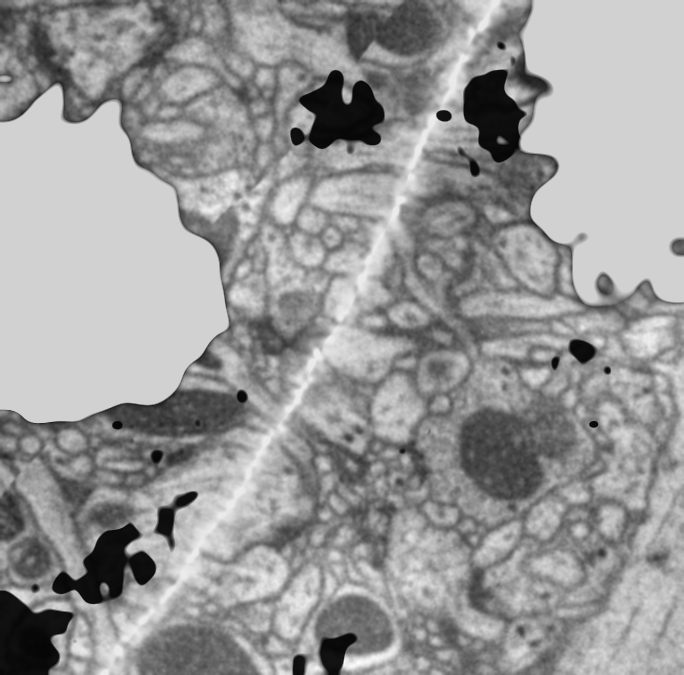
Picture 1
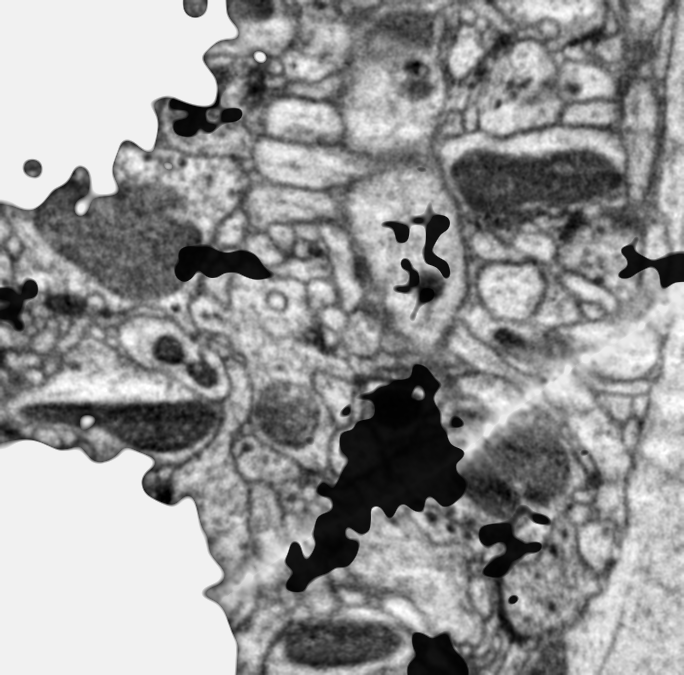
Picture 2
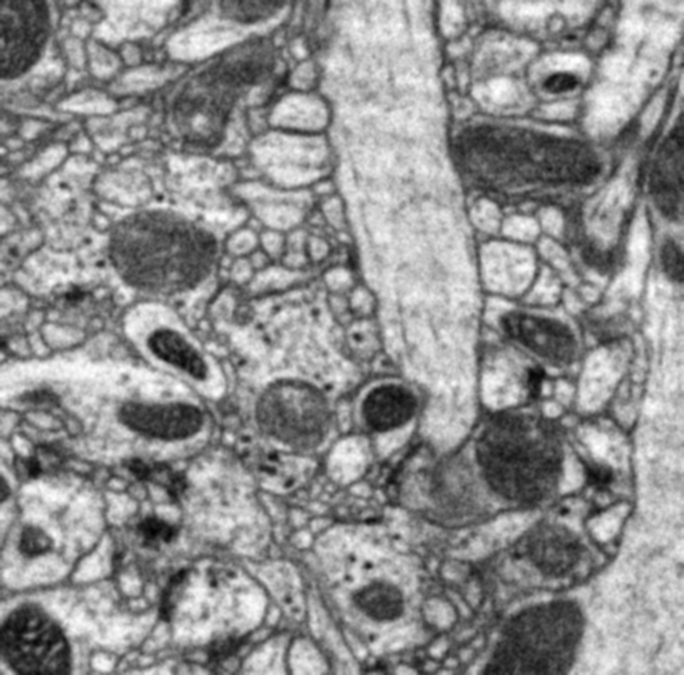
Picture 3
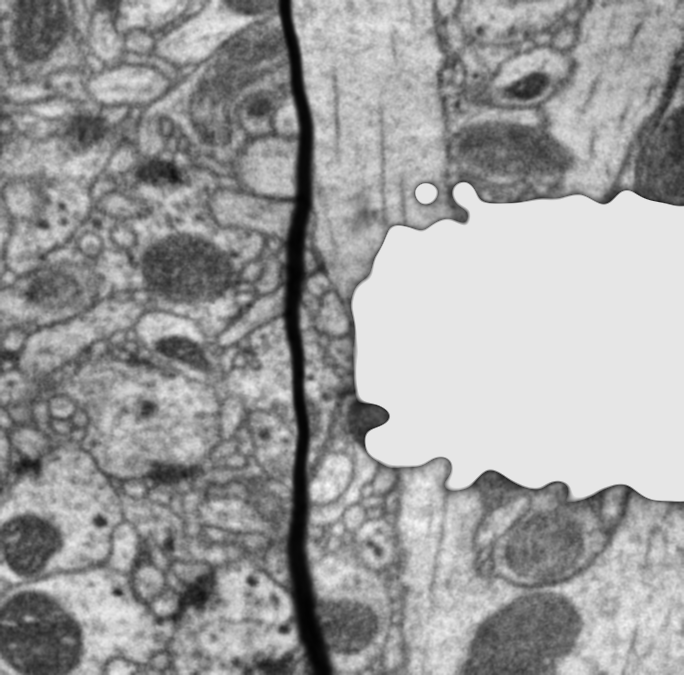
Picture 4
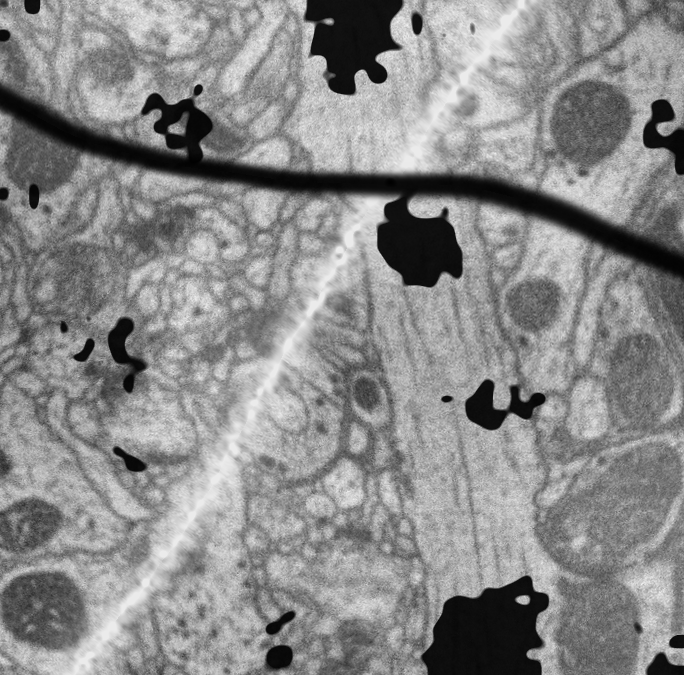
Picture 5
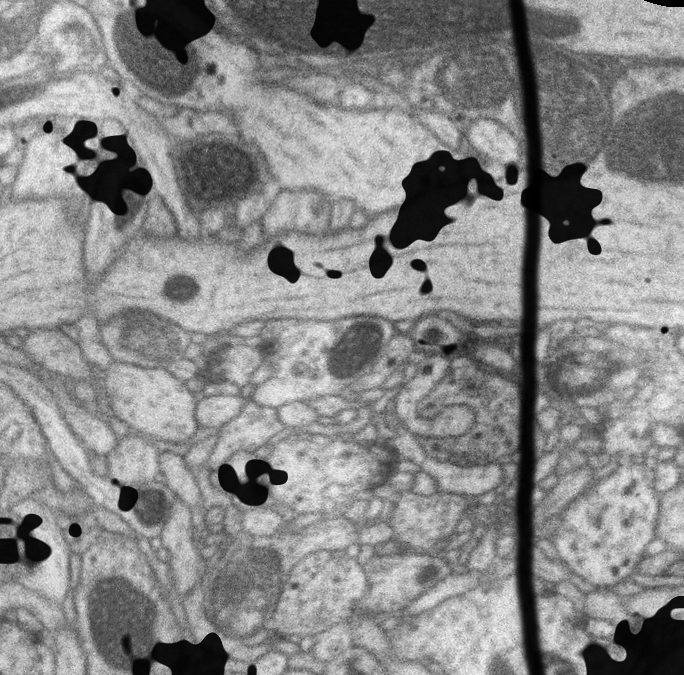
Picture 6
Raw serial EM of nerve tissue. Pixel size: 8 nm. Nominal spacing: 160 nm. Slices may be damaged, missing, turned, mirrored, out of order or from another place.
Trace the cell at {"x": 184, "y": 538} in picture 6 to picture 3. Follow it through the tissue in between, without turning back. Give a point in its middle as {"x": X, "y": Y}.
{"x": 280, "y": 210}

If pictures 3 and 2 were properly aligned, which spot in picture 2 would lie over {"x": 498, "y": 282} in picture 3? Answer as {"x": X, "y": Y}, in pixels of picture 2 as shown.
{"x": 493, "y": 300}

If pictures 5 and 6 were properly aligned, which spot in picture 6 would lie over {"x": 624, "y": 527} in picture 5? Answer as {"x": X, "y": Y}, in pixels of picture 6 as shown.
{"x": 556, "y": 102}

